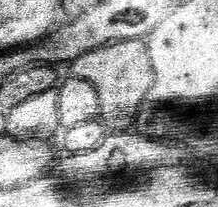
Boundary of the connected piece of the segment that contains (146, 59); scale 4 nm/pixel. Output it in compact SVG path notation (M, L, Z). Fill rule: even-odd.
M146 39L121 41L121 45L105 45L105 49L97 49L97 53L85 53L85 57L73 65L73 75L89 81L89 85L97 89L106 118L112 124L123 123L133 118L143 106L146 108L155 90L153 58Z

